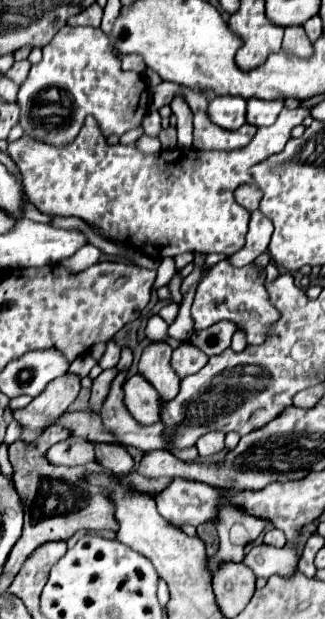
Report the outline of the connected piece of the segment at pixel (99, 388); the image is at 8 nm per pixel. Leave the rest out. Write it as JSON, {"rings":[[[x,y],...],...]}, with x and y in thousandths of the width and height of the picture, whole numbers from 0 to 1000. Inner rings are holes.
{"rings":[[[326,596],[314,599],[289,616],[283,616],[283,628],[277,628],[277,661],[289,667],[302,667],[302,661],[314,658],[320,645],[332,641],[332,625],[345,619],[345,612],[357,609],[357,596]]]}

